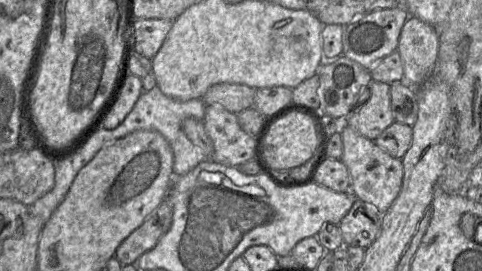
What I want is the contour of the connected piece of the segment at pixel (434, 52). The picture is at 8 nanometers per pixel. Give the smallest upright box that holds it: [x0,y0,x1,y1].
[397,17,439,89]

